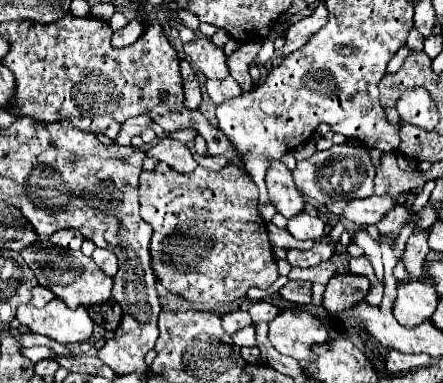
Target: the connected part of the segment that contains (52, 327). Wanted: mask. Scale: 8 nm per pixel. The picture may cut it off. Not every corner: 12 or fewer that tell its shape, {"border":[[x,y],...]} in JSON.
{"border":[[62,299],[44,309],[20,305],[16,319],[32,333],[58,343],[92,337],[84,305]]}

